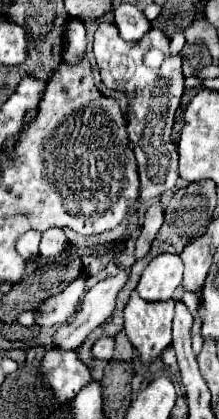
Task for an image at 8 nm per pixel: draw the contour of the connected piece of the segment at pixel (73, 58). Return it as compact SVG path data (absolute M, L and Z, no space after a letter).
M77 18L67 20L67 38L63 42L63 60L69 66L77 66L87 54L87 32Z

